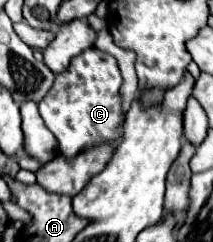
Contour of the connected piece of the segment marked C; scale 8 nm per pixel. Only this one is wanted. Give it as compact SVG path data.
M91 47L77 55L73 63L57 75L53 91L39 103L39 113L47 129L55 135L59 155L73 159L89 147L109 143L113 153L117 151L123 139L123 107L121 107L121 89L123 77L117 65L117 59L97 47Z

